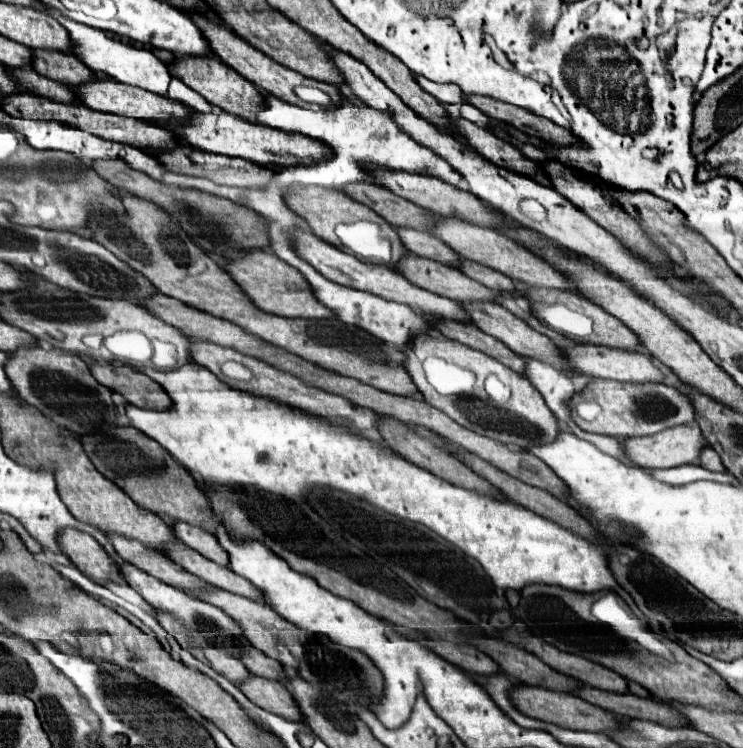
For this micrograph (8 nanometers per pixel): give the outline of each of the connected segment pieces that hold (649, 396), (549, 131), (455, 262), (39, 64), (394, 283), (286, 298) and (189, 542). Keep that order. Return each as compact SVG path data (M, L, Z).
M600 380L598 390L594 392L602 412L596 420L586 422L576 416L576 424L582 430L608 434L616 438L632 438L638 434L656 434L660 430L688 424L694 420L694 406L688 396L678 392L666 384L630 384L630 382L614 382L614 380Z
M464 96L464 102L470 102L472 106L480 108L484 114L488 114L494 120L502 120L530 136L538 136L546 142L552 142L556 146L582 146L582 140L574 136L568 128L562 128L558 124L552 124L546 118L538 118L536 114L530 114L528 110L522 110L520 106L504 104L492 98L482 98L482 96Z
M400 228L398 230L400 240L404 242L404 246L422 258L430 258L442 264L450 264L454 268L460 268L462 258L458 258L458 254L454 254L454 250L450 250L450 246L444 246L444 242L438 242L438 238L434 238L432 234L426 232L416 232L410 228Z
M34 50L34 70L54 82L74 86L74 88L98 80L96 72L92 72L86 64L82 64L82 60L62 52Z
M296 230L294 232L294 244L296 244L296 252L308 262L312 264L322 276L330 278L332 282L338 282L338 284L344 284L344 286L350 286L350 288L356 288L356 290L364 290L364 292L370 292L370 294L376 294L380 298L386 298L386 300L392 300L392 302L400 302L400 304L406 304L410 306L414 312L420 312L420 314L434 314L434 316L440 316L440 318L446 318L446 320L456 320L456 322L466 322L466 324L472 324L468 312L464 310L464 306L460 302L454 302L450 298L444 298L444 296L438 296L430 290L424 290L420 286L414 286L412 282L408 282L400 272L388 268L388 266L378 266L378 264L368 264L368 262L360 262L356 256L352 254L346 254L342 250L338 250L336 246L330 246L328 242L320 240L318 236L314 236L312 232L308 230Z
M252 250L242 260L234 260L230 266L226 266L226 270L260 310L286 316L286 318L334 318L336 316L334 312L326 310L326 306L318 302L318 298L310 290L310 284L304 280L302 272L282 262L274 254L268 254L264 250Z
M176 522L172 530L186 546L196 550L198 554L202 554L204 558L208 558L208 560L212 560L220 566L226 566L226 562L228 562L226 550L222 550L222 546L218 546L218 540L216 540L214 534L210 534L202 528L190 526L186 522Z

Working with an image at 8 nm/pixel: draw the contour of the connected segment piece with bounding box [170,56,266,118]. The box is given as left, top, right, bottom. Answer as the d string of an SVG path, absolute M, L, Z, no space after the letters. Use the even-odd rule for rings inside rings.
M178 56L172 62L170 72L174 76L178 76L180 80L184 80L184 84L188 84L192 90L202 94L210 104L222 108L224 112L230 112L230 114L246 118L246 112L258 114L260 110L266 108L266 96L250 80L240 76L234 68L226 66L218 56L204 56L204 58Z

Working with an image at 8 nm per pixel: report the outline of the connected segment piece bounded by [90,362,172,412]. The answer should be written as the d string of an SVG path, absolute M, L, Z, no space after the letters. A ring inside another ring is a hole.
M94 362L90 370L100 384L110 386L110 390L114 392L120 392L130 404L138 408L148 408L148 410L158 410L158 412L172 408L172 400L166 394L166 390L158 382L148 378L146 374L130 368L128 364L102 366Z

